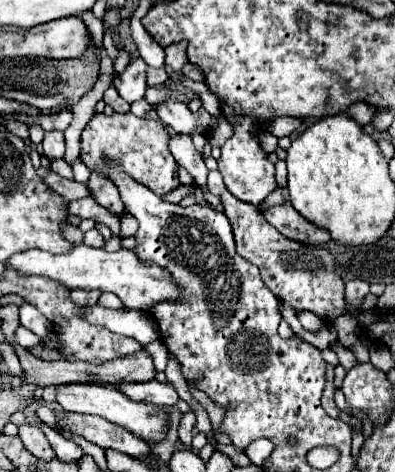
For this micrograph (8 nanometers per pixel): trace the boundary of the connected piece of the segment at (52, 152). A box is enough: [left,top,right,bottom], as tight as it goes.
[42,131,64,159]

